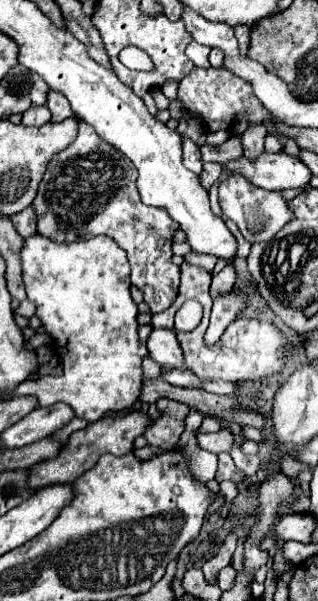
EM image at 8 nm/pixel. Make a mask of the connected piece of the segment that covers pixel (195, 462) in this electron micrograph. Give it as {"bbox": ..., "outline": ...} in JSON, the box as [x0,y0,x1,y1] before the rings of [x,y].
{"bbox":[179,408,218,482],"outline":[[[191,408],[187,420],[185,420],[185,432],[179,440],[179,450],[187,458],[191,473],[195,480],[199,482],[208,482],[215,478],[218,464],[218,456],[214,453],[201,449],[195,438],[195,430],[203,422],[203,412],[197,408]]]}

